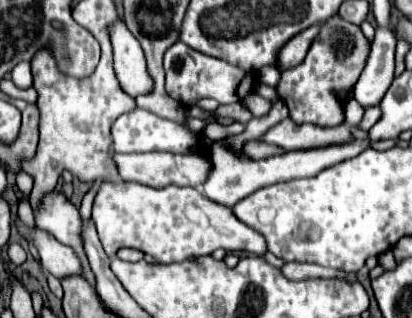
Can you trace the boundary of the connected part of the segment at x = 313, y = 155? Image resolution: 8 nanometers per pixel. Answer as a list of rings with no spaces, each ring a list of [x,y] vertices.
[[[220,139],[214,142],[210,150],[213,171],[211,171],[209,179],[205,181],[205,195],[215,203],[233,207],[243,197],[255,193],[261,187],[267,187],[267,185],[279,183],[279,181],[289,181],[295,177],[315,177],[321,169],[327,169],[327,167],[341,163],[345,159],[351,159],[351,157],[359,155],[363,149],[367,149],[367,143],[355,139],[347,145],[333,145],[333,147],[309,149],[309,151],[287,151],[287,153],[261,160],[240,160],[233,152],[223,147],[222,139]]]

